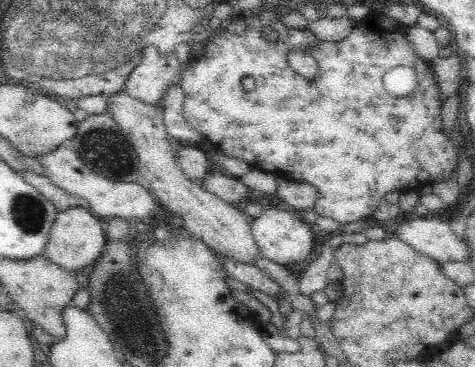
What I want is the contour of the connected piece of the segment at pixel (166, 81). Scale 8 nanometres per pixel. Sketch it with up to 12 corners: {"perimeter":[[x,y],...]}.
{"perimeter":[[148,46],[124,90],[159,104],[183,67],[175,52]]}

